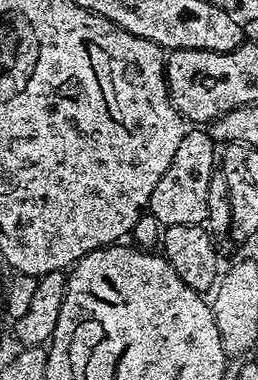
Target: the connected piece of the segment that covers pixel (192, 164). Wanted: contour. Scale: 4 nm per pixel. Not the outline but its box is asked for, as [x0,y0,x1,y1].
[147,128,218,226]

